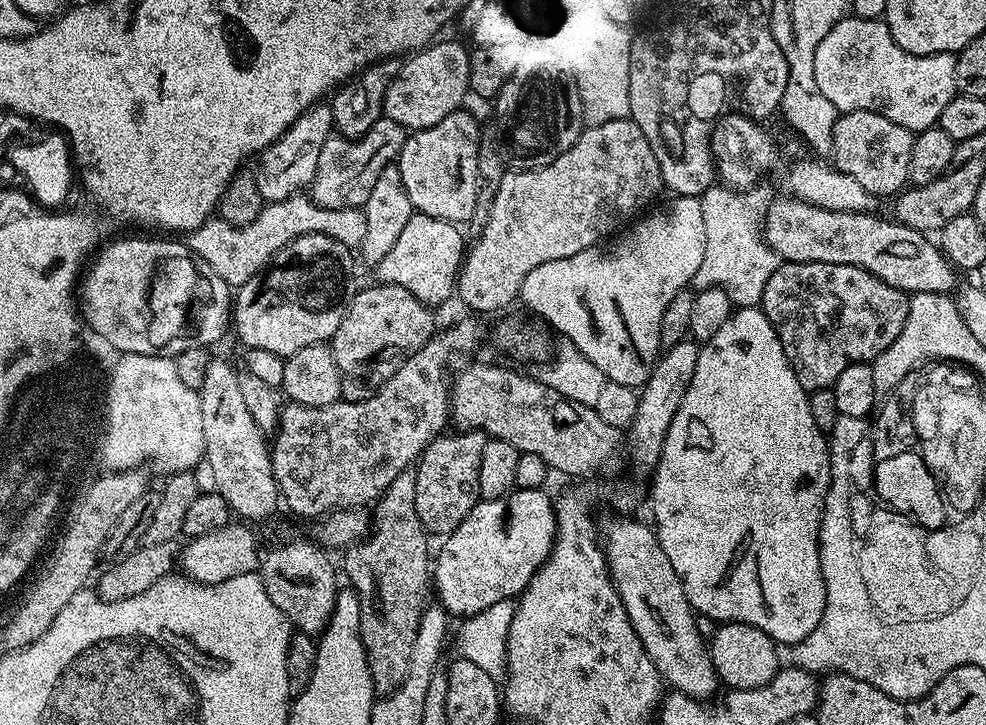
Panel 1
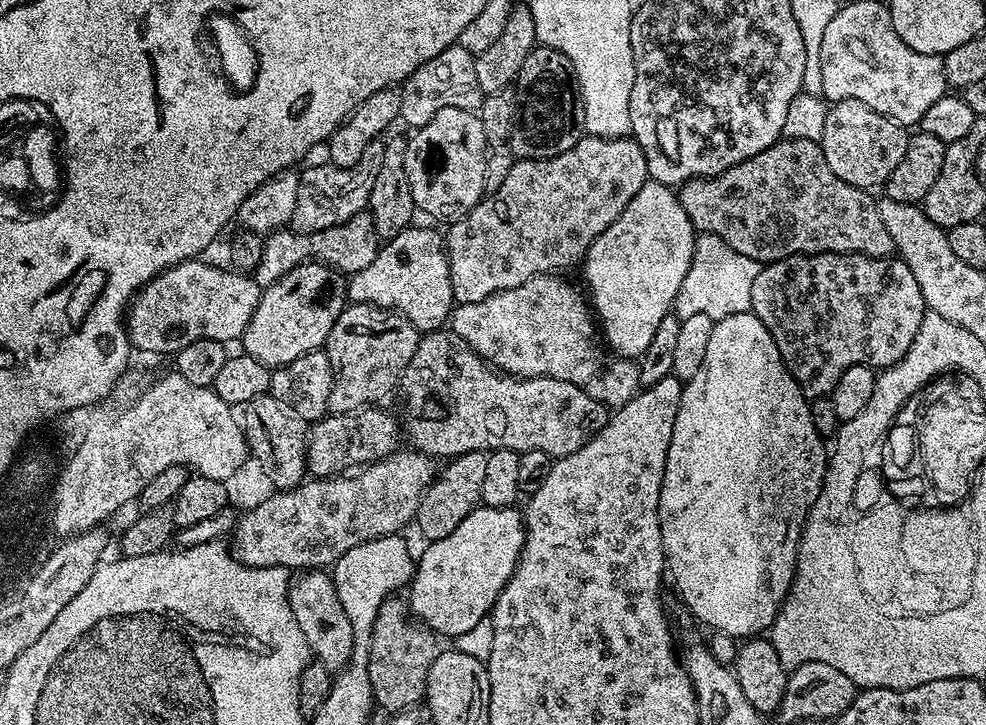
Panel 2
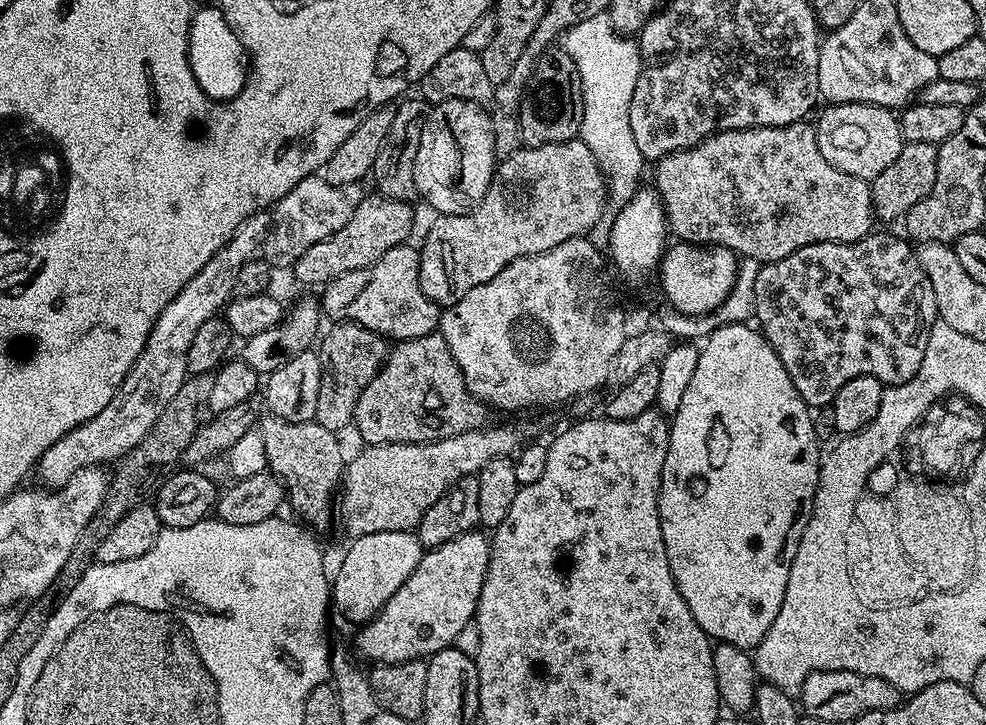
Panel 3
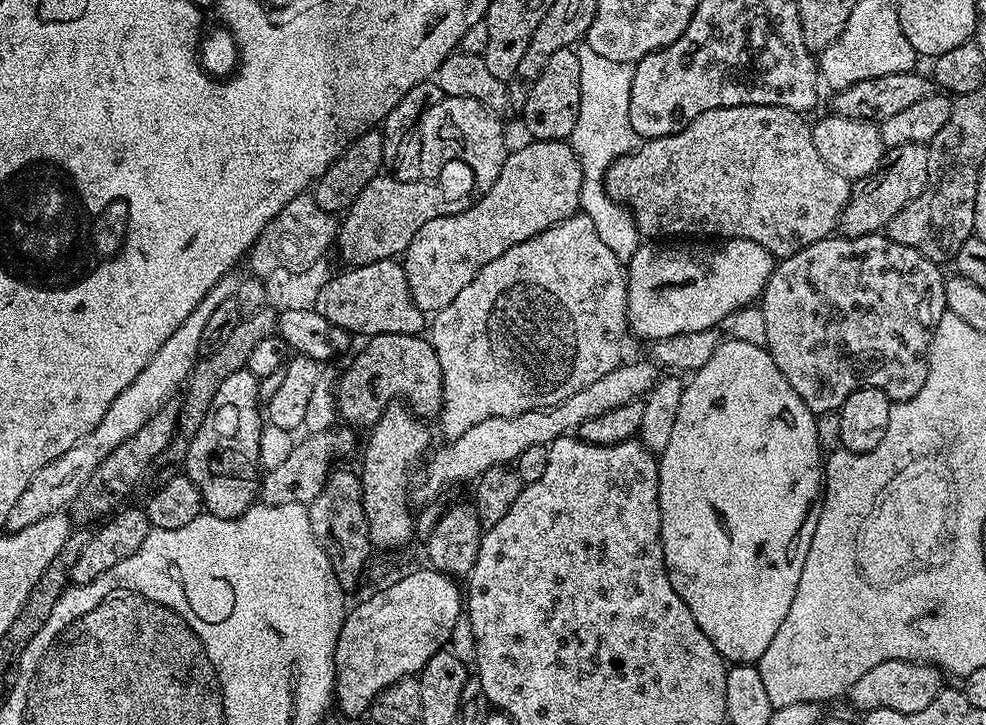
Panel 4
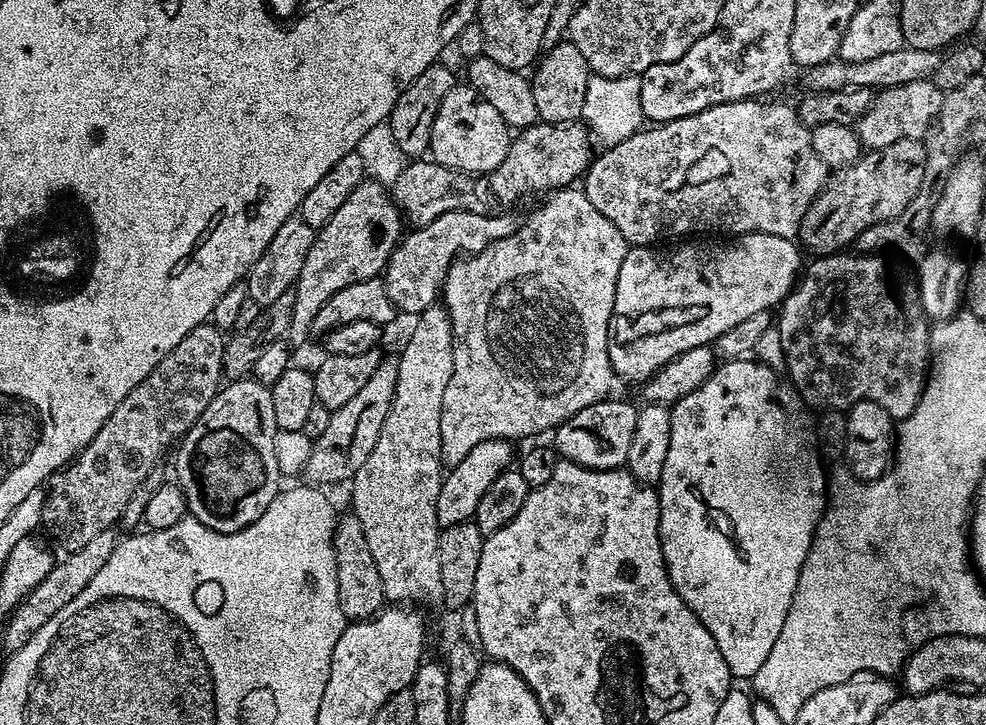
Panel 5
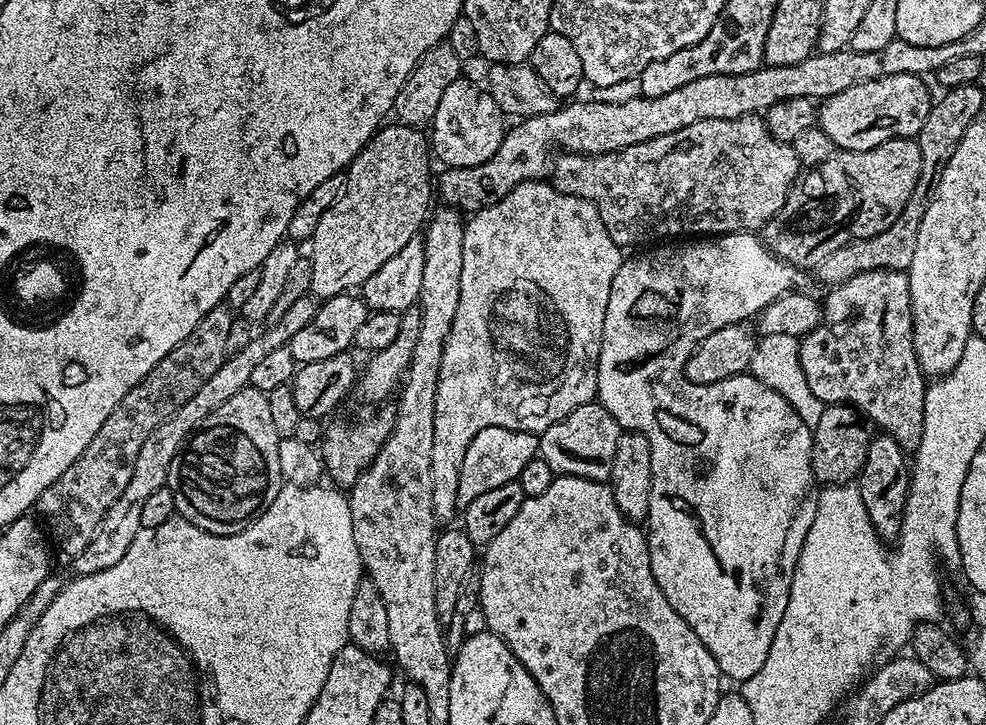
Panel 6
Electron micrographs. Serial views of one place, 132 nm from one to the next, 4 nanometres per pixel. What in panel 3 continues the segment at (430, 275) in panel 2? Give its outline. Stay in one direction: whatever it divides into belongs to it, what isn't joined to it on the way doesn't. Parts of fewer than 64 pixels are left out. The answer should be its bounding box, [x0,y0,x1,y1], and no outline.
[323,242,442,342]

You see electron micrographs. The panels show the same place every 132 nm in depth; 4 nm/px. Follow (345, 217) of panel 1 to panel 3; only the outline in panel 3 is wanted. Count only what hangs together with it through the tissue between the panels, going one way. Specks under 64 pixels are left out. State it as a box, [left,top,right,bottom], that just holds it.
[294,194,412,286]

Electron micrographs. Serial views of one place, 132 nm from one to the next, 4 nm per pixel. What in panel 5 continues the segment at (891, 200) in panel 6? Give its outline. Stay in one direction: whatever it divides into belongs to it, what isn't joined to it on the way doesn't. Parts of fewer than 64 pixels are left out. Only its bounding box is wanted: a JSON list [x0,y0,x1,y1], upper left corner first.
[799,139,928,256]

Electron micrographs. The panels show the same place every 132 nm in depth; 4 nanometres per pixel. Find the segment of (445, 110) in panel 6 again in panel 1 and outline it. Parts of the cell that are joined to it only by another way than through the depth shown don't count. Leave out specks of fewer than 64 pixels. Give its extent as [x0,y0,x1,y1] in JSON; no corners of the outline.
[398,110,482,226]

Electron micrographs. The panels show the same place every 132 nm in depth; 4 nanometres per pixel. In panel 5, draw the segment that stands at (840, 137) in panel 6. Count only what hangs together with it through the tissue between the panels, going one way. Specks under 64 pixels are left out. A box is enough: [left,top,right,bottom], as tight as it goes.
[854,80,943,149]

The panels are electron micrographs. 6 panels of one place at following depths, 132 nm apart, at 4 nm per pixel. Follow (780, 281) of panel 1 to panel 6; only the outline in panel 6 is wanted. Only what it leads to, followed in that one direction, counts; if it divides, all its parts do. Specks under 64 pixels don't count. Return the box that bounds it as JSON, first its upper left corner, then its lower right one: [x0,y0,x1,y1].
[799,270,926,453]

